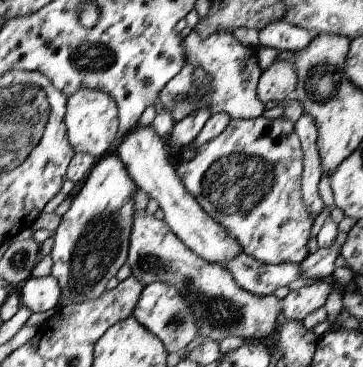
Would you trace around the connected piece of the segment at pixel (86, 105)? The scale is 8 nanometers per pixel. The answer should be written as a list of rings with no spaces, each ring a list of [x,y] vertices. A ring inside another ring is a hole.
[[[83,88],[69,97],[67,115],[63,121],[67,125],[67,137],[74,146],[74,151],[90,153],[92,157],[99,159],[103,157],[103,153],[107,153],[109,147],[113,147],[111,143],[118,137],[118,104],[104,91]]]

